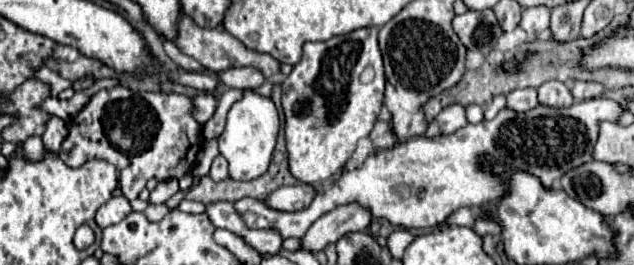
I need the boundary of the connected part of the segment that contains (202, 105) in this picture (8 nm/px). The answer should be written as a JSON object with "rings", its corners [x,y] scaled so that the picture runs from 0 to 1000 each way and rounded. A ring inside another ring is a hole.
{"rings":[[[311,355],[301,377],[304,377],[304,445],[311,445],[311,460],[323,468],[336,438],[342,377],[333,355]]]}

